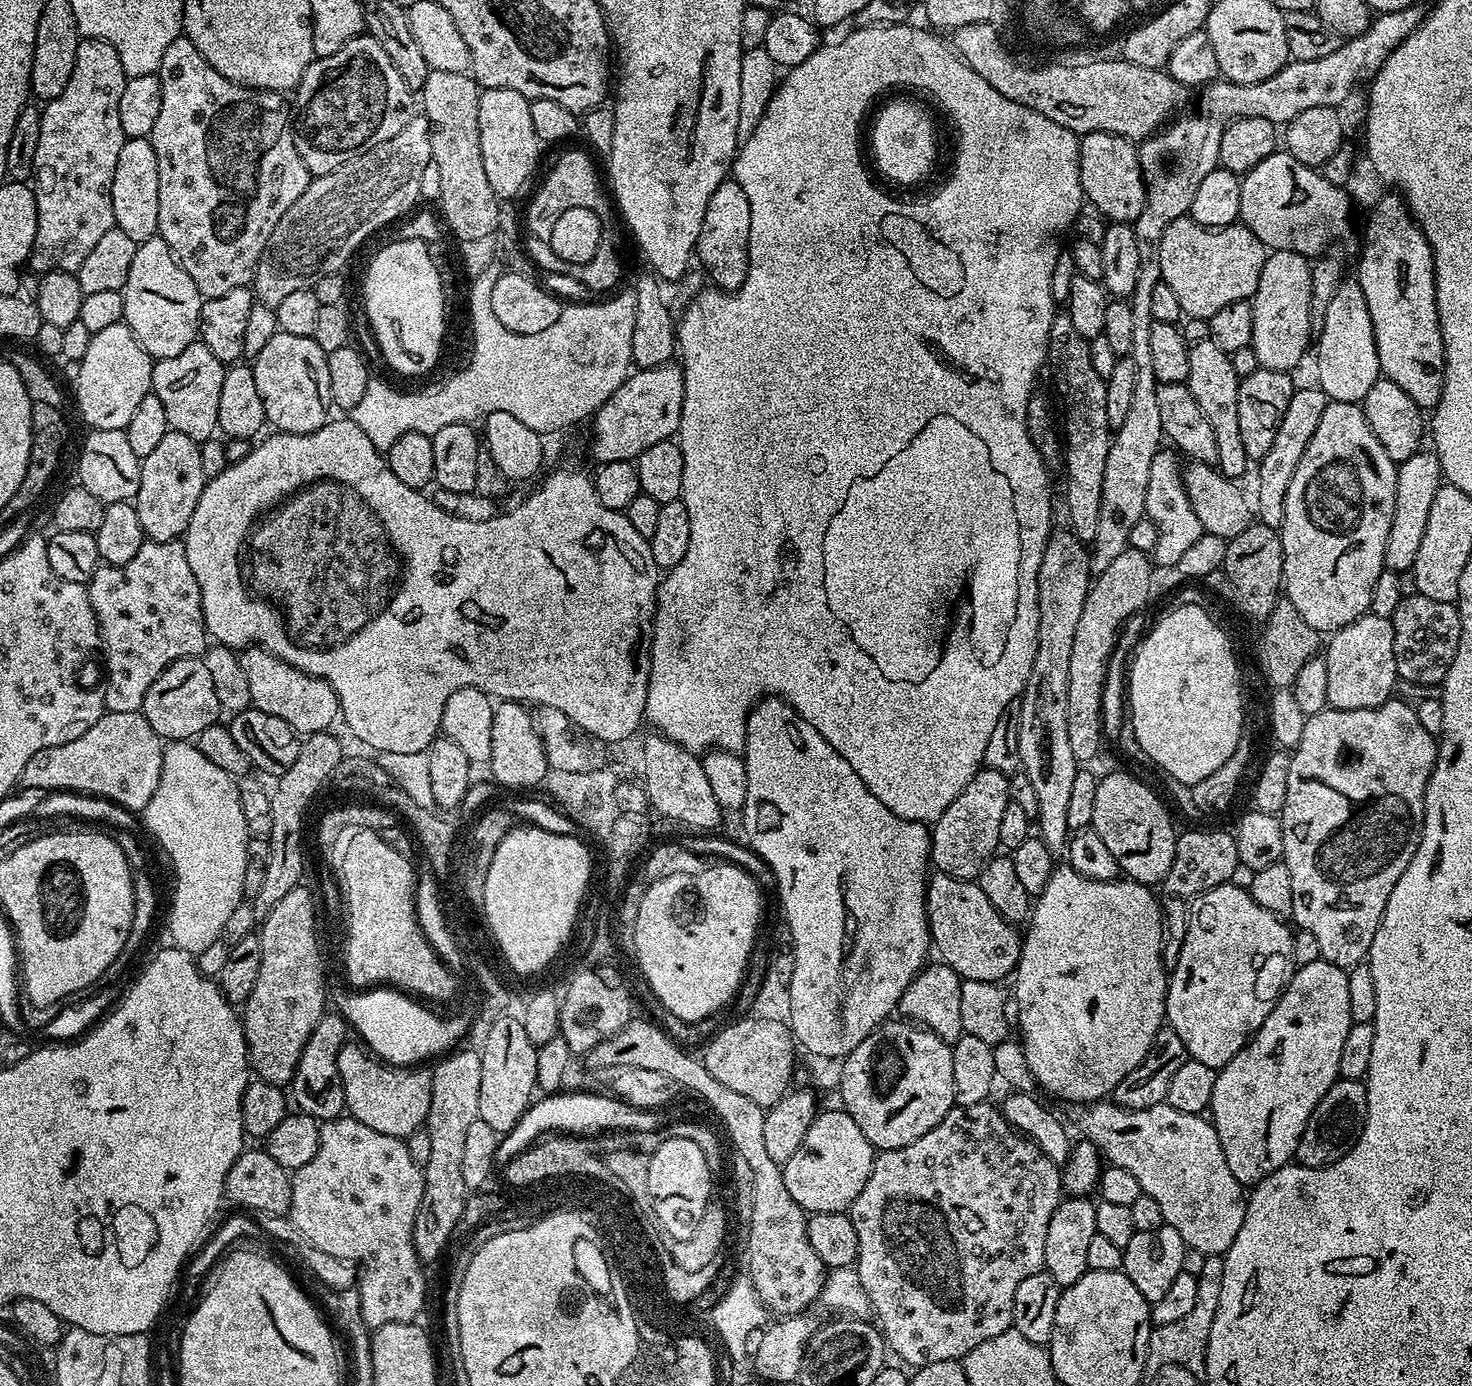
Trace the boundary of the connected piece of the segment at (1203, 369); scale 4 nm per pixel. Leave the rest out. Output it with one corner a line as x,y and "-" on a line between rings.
1189,319
1187,323
1182,328
1184,338
1188,341
1188,353
1190,354
1190,374
1186,383
1190,394
1194,394
1198,407
1202,409
1202,414
1206,414
1211,428
1214,429
1214,439
1218,442
1216,464
1225,474
1244,472
1250,467
1250,461
1246,449
1242,447
1242,433
1238,427
1238,386
1242,378
1234,374
1231,355
1223,352
1205,334
1205,325
1193,319

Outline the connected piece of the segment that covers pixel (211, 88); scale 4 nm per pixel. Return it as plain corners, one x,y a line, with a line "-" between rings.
183,34
170,42
158,75
162,82
162,111
150,137
158,157
156,231
186,274
194,278
201,297
218,298
218,294
251,285
278,218
302,198
313,175
298,154
294,120
290,112
288,116
288,104
281,93
247,88
222,78
198,54
198,46

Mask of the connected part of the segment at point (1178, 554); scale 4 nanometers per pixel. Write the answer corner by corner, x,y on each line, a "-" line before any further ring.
1158,451
1154,454
1154,462
1150,462
1150,483
1146,485
1144,514
1154,522
1154,526
1158,526
1158,546
1154,560
1159,567
1161,564
1169,570
1175,569
1178,558
1182,558
1185,550
1205,534
1198,514
1194,514
1194,506
1190,506
1190,498
1184,489
1182,460
1175,451

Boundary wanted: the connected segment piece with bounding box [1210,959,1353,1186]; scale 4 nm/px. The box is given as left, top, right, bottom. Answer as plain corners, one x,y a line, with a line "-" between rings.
1315,960
1309,964
1301,964
1292,973
1292,981
1284,988
1284,993
1280,995
1280,1001
1270,1010
1266,1022
1254,1033
1252,1039
1239,1054
1227,1066
1219,1069
1214,1082
1214,1094
1212,1095
1211,1108
1214,1110
1213,1126
1216,1127
1218,1138
1222,1142
1222,1150
1226,1154
1226,1162
1230,1165
1230,1174
1238,1178
1242,1186
1255,1186
1259,1180
1264,1180
1274,1170
1284,1167
1296,1155
1296,1147
1302,1138
1302,1130
1306,1130
1306,1122
1314,1114
1318,1102
1334,1086
1340,1071
1338,1070
1338,1058
1342,1054
1342,1045
1346,1043
1346,1034
1352,1028
1352,1015
1350,1014
1350,986
1348,985
1348,973
1343,968
1334,966
1325,960

